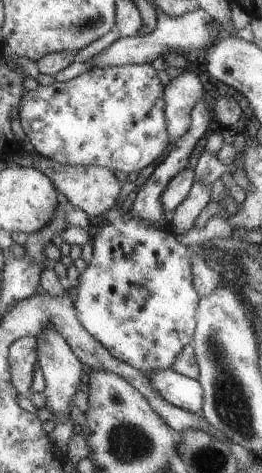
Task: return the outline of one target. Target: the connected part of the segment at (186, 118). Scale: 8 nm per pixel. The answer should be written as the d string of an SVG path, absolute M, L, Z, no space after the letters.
M198 69L182 71L164 86L165 120L169 143L180 139L191 126L192 108L204 99L206 89Z

